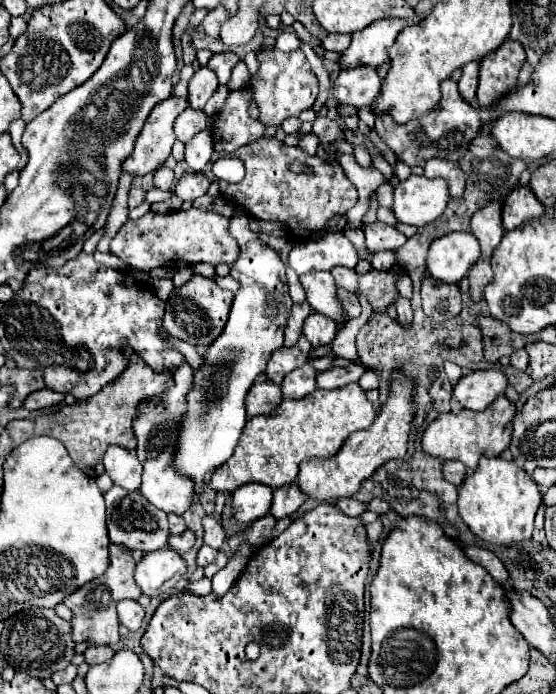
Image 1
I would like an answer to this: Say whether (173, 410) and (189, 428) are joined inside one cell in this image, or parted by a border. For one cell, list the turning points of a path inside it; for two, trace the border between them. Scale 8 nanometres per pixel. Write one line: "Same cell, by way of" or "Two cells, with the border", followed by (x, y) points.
Two cells, with the border (194, 370), (193, 389), (185, 396), (185, 413), (179, 424), (172, 467), (178, 475), (192, 480), (194, 484), (193, 494), (195, 496)

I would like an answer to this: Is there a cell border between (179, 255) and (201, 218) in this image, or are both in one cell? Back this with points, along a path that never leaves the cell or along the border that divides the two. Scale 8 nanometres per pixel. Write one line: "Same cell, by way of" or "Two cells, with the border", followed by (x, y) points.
Same cell, by way of (188, 243)

